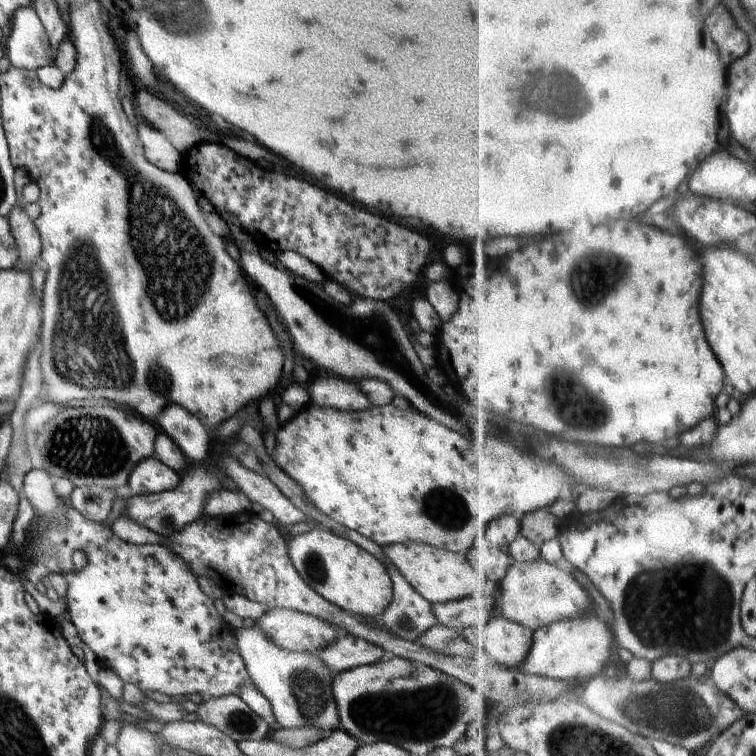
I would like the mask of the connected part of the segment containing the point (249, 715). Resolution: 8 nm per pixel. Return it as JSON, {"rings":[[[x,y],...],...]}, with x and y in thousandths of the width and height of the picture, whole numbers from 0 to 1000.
{"rings":[[[315,919],[278,922],[262,939],[262,954],[276,956],[287,966],[303,972],[312,983],[319,980],[347,980],[357,962]]]}

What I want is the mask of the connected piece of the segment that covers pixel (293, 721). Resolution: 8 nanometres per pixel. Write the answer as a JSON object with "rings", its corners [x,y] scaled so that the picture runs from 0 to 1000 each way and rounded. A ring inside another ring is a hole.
{"rings":[[[340,825],[329,832],[307,832],[306,839],[331,901],[360,933],[369,962],[409,962],[423,970],[437,970],[451,962],[438,915],[439,892],[422,876],[421,869],[370,858],[343,833]]]}

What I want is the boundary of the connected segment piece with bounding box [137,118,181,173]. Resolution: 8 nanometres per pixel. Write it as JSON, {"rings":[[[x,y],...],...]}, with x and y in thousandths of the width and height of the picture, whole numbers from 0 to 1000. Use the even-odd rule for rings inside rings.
{"rings":[[[183,156],[181,180],[189,194],[194,214],[222,229],[237,229],[239,204],[231,198],[225,188],[192,159]]]}

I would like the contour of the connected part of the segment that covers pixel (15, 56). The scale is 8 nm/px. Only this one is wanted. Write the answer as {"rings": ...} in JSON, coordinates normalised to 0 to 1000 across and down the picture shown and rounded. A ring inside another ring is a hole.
{"rings":[[[42,9],[21,13],[15,32],[16,44],[4,61],[16,89],[48,94],[71,85],[63,48]]]}

